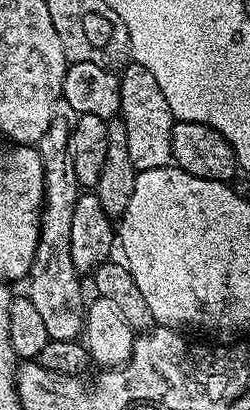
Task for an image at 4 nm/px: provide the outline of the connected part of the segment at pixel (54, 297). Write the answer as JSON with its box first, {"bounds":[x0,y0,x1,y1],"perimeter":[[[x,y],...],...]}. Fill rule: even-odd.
{"bounds":[25,99,83,339],"perimeter":[[[59,99],[53,106],[53,118],[49,122],[49,130],[37,145],[43,163],[45,186],[43,187],[43,215],[39,217],[39,241],[33,258],[33,266],[26,277],[25,294],[33,302],[51,339],[80,339],[83,330],[83,284],[81,274],[74,268],[69,236],[72,233],[72,217],[74,206],[80,196],[81,189],[77,182],[77,174],[73,171],[73,158],[69,154],[69,138],[73,134],[73,126],[77,126],[79,112],[69,106],[69,102]]]}

